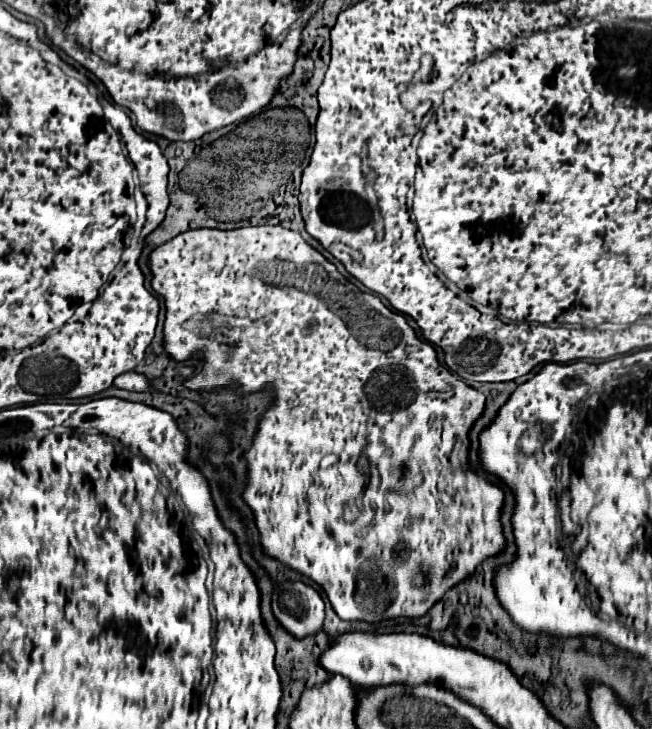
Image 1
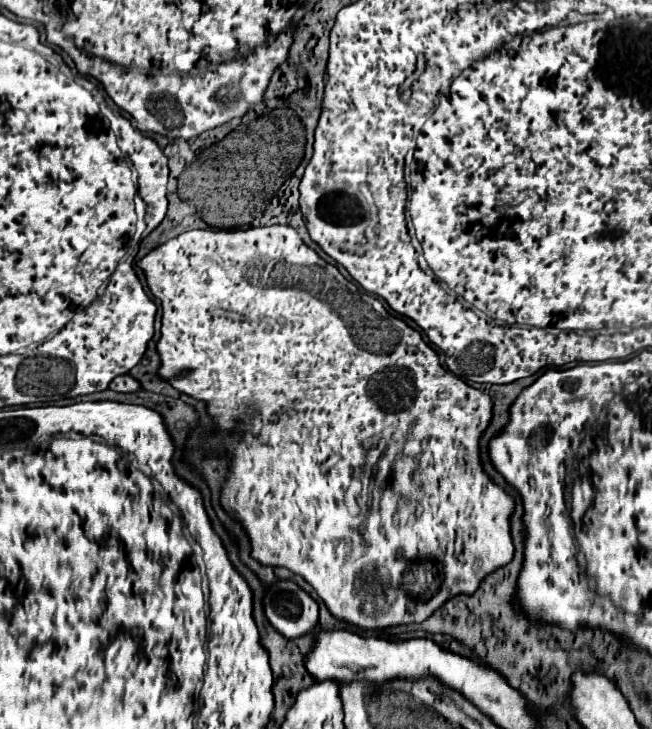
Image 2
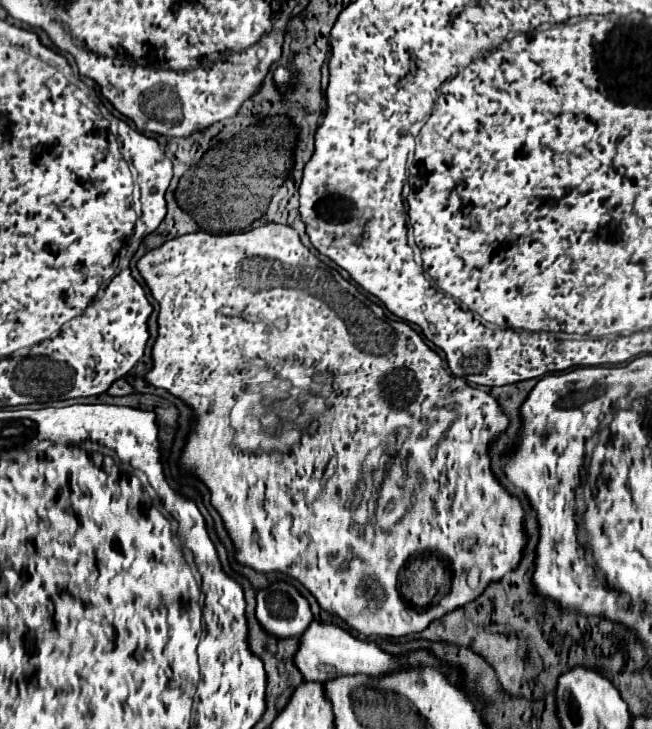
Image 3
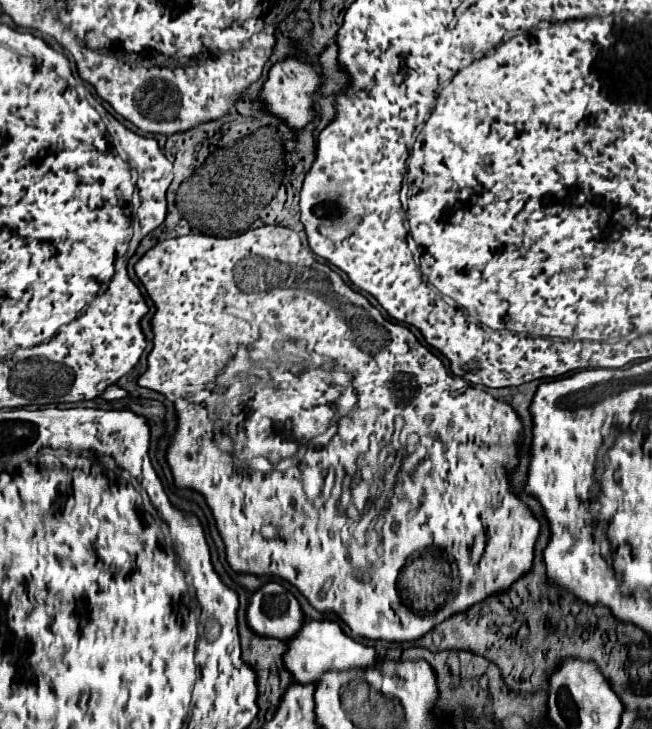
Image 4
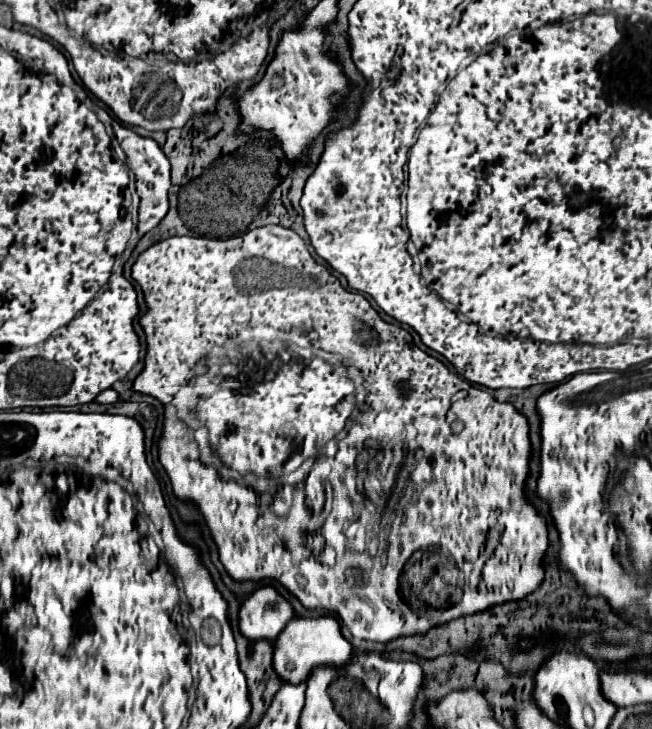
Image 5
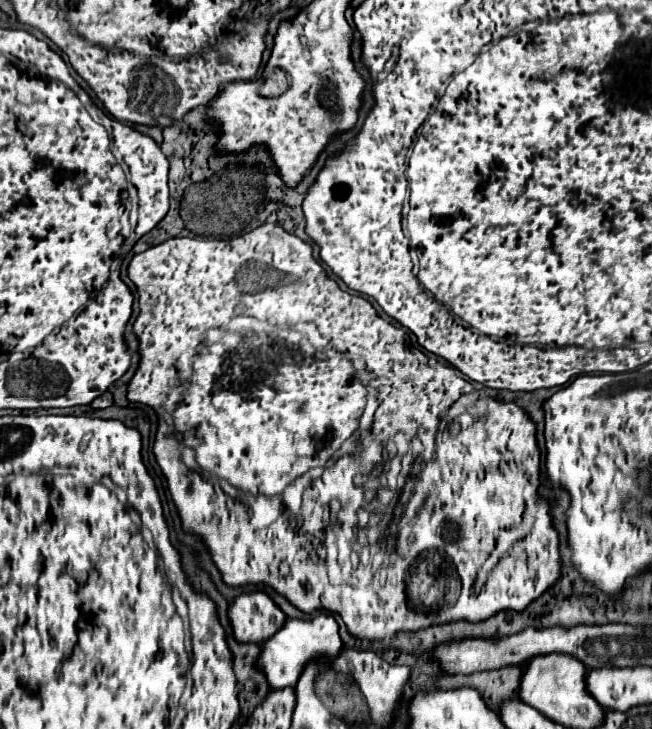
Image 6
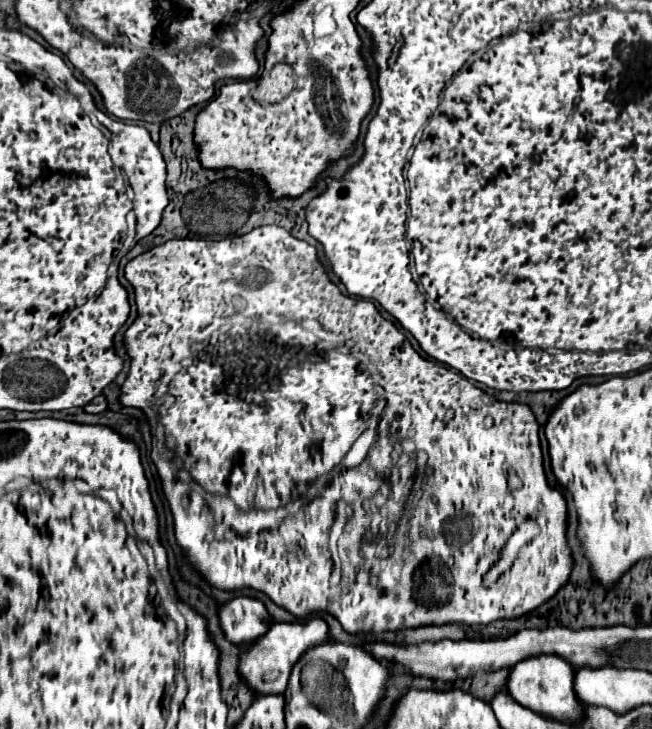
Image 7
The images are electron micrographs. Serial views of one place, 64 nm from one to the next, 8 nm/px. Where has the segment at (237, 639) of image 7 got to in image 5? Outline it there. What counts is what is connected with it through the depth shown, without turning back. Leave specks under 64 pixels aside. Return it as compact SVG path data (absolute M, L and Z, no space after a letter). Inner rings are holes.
M272 588L254 590L240 606L238 628L248 640L276 640L284 626L294 618L290 604Z

